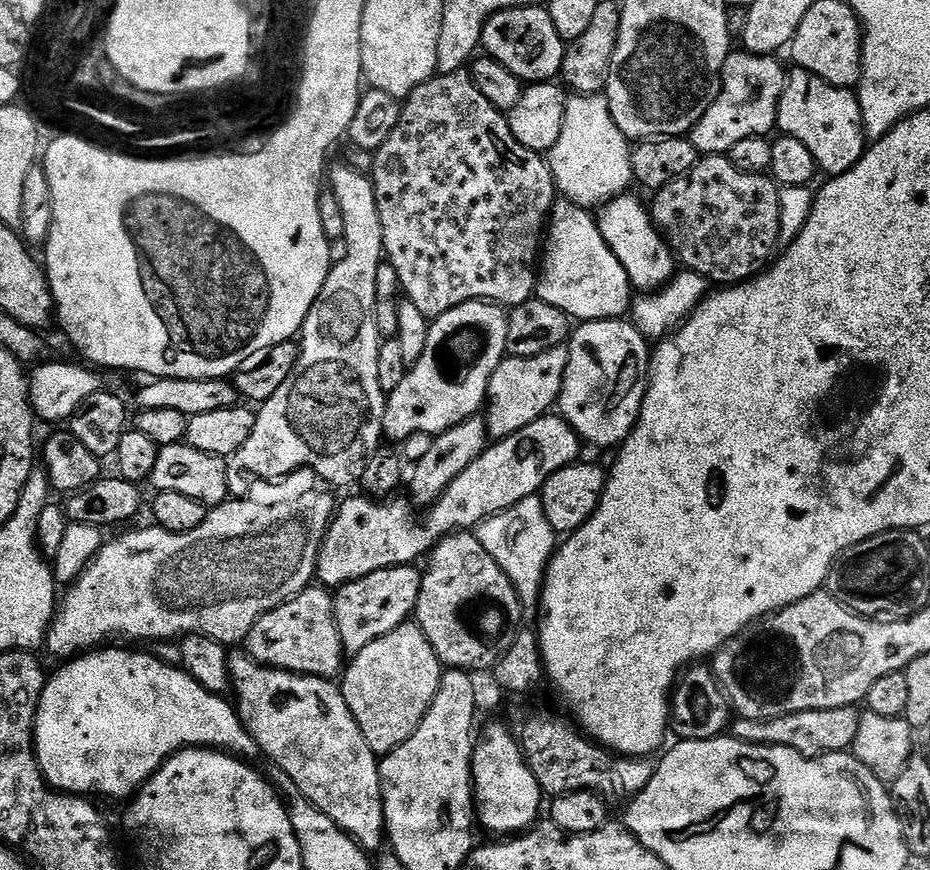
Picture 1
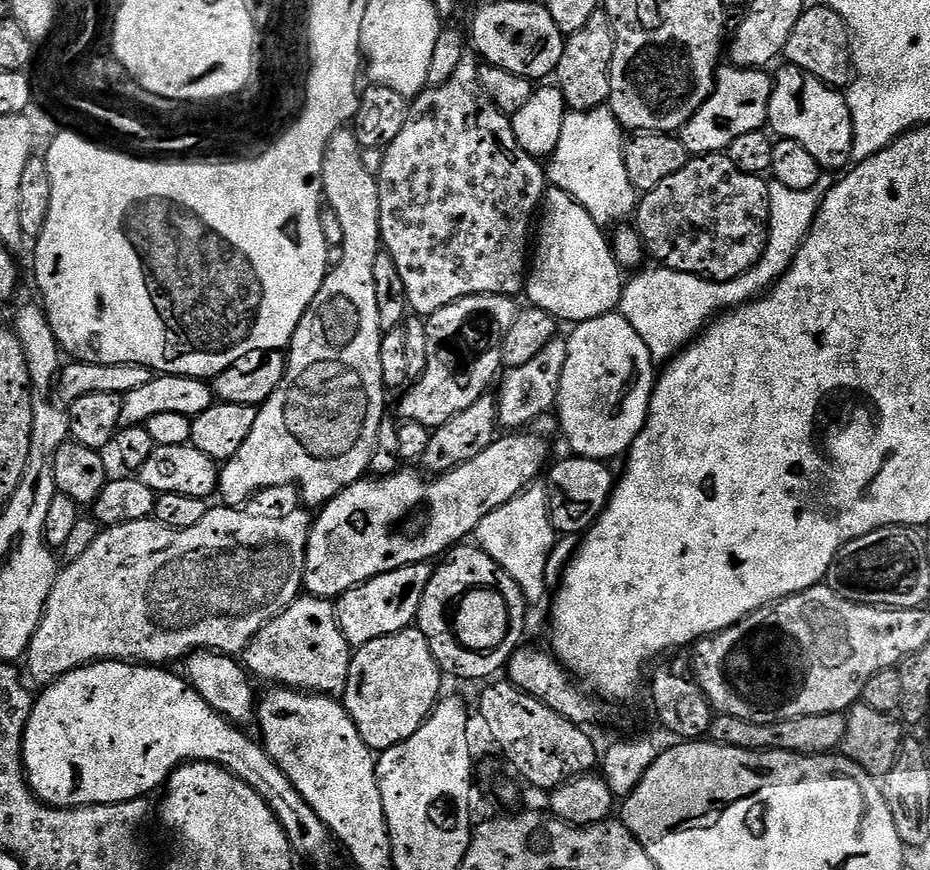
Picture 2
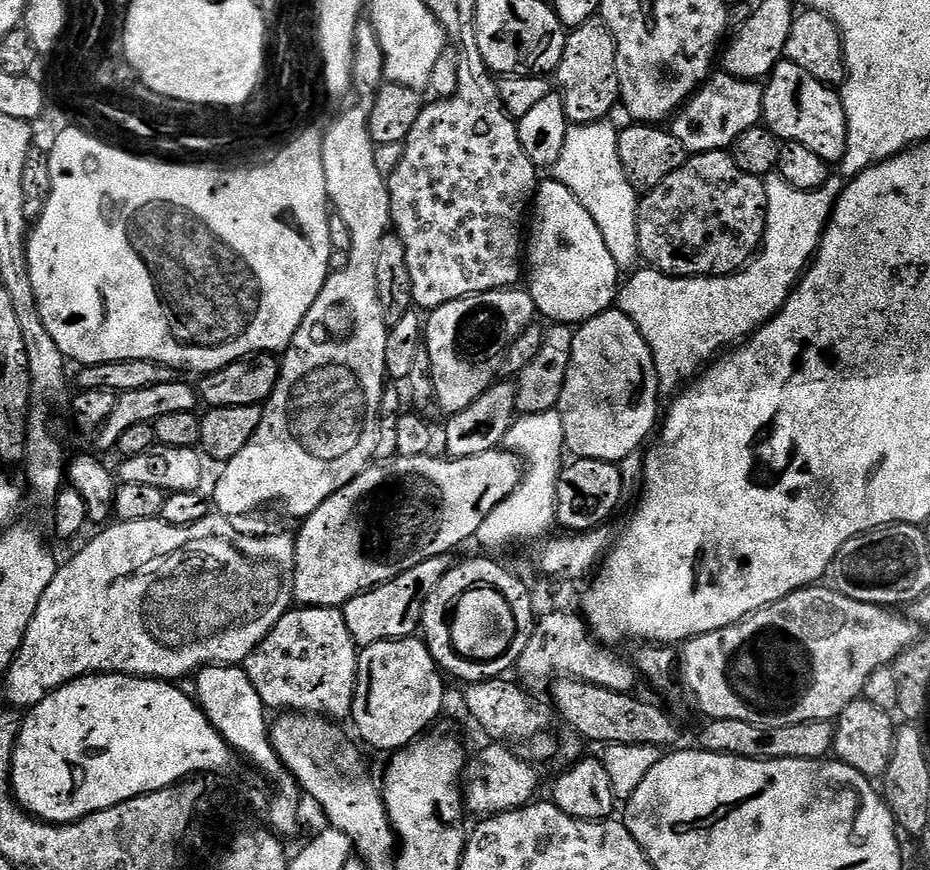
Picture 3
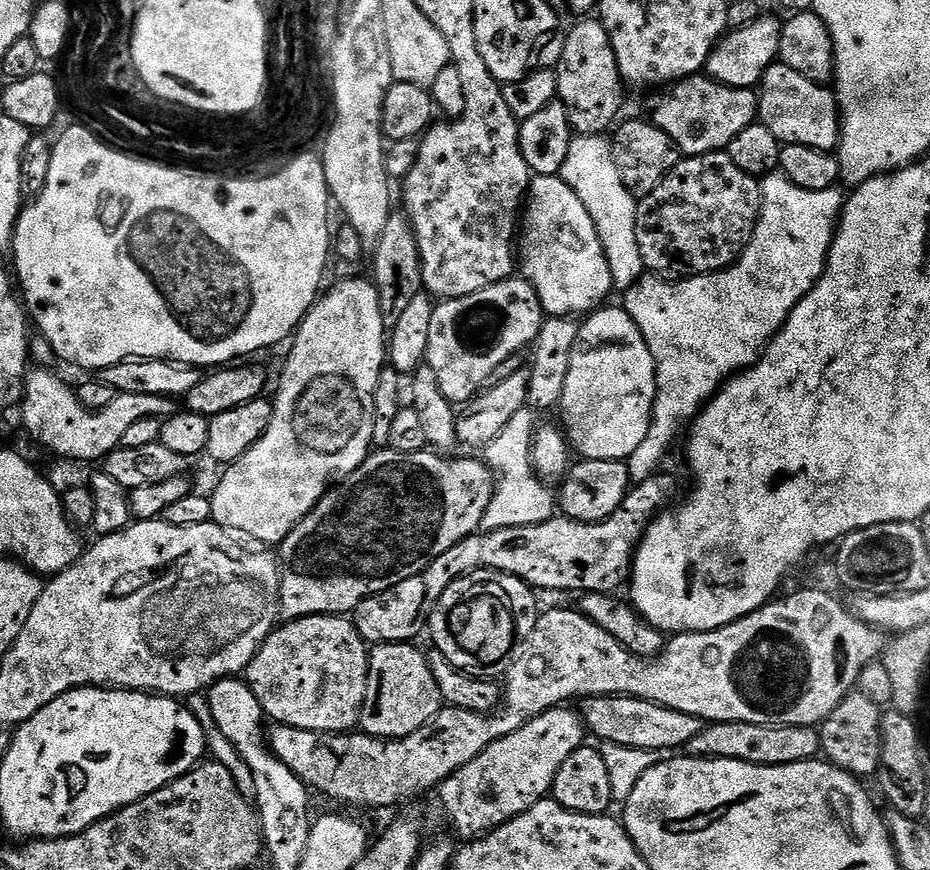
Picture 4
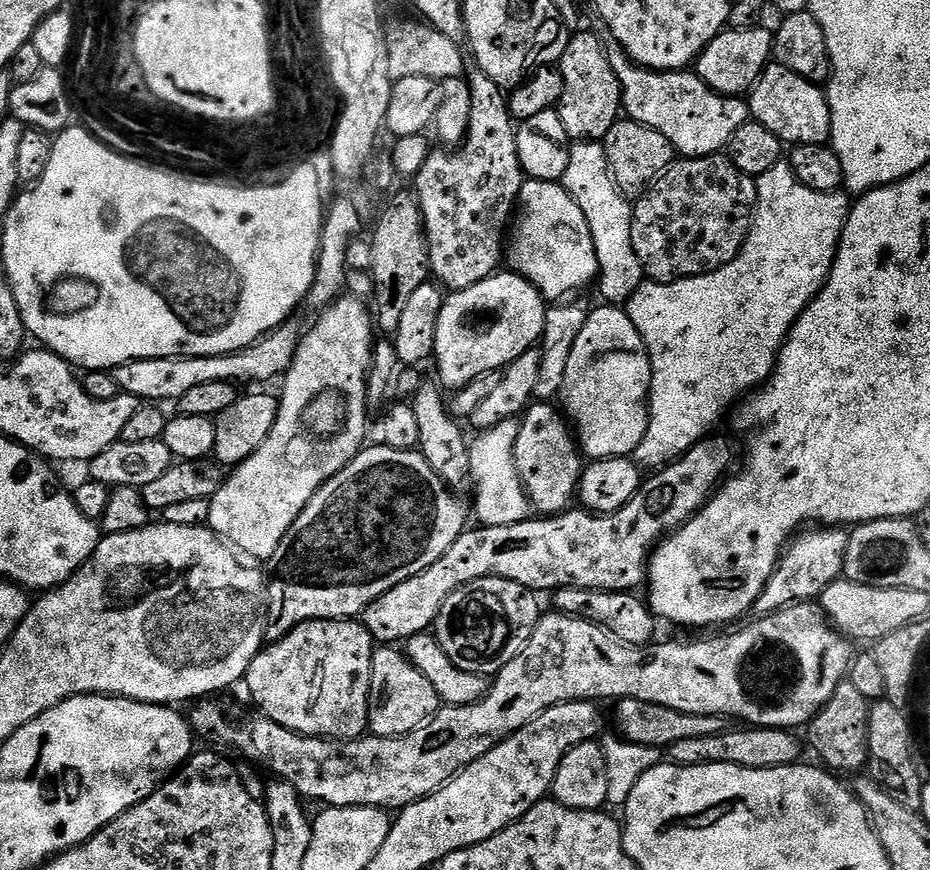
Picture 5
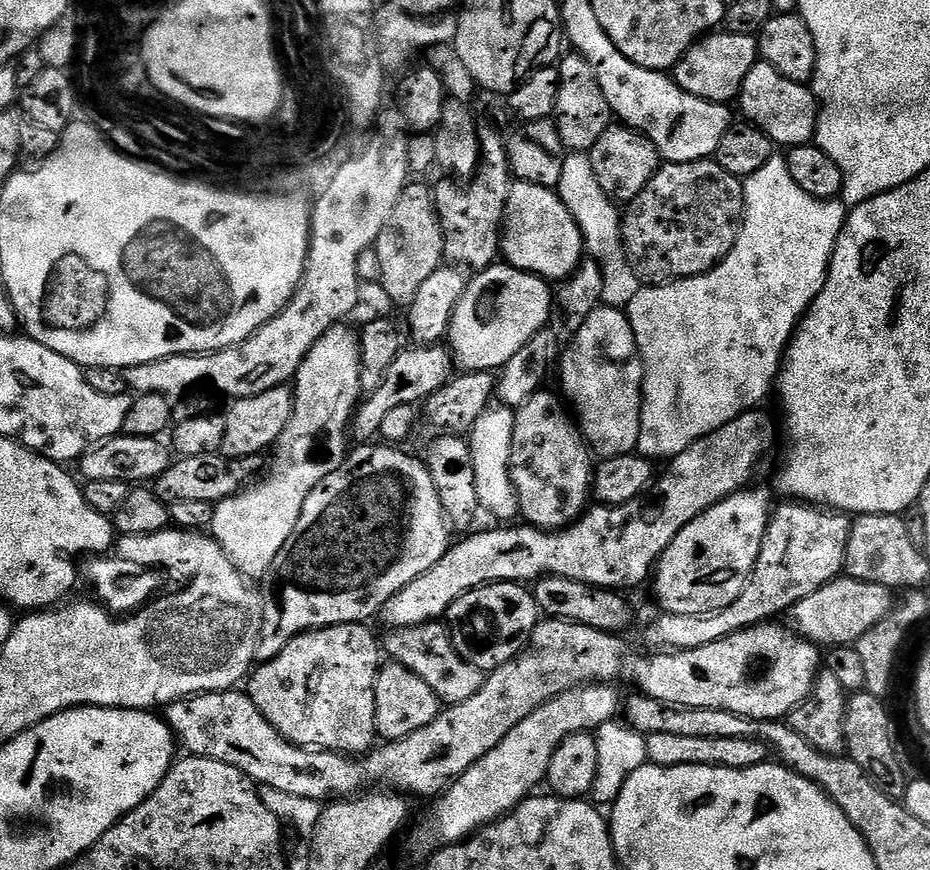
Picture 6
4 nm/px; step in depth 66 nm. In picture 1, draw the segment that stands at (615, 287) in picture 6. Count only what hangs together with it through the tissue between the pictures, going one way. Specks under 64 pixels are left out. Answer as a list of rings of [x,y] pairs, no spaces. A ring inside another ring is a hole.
[[[576,94],[565,103],[562,134],[558,134],[558,142],[554,142],[546,159],[557,193],[579,208],[599,209],[617,196],[625,195],[634,184],[630,141],[618,130],[604,94]]]

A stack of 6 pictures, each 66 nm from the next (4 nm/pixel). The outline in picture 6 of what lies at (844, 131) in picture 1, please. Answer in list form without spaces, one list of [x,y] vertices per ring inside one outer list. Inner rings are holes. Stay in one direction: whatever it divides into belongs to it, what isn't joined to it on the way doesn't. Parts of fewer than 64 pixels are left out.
[[[758,62],[750,70],[738,97],[743,119],[760,128],[777,146],[808,146],[816,139],[818,101],[807,83],[786,78],[767,62]]]

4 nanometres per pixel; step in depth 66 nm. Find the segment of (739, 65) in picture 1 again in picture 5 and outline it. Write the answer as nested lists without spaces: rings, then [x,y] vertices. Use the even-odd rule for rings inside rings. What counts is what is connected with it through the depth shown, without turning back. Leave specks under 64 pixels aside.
[[[609,43],[607,49],[610,66],[614,66],[614,74],[620,83],[620,99],[627,119],[650,126],[650,130],[658,130],[658,134],[670,138],[681,157],[717,155],[727,149],[734,130],[748,123],[747,99],[724,96],[708,88],[695,71],[653,72],[633,64],[619,44]]]

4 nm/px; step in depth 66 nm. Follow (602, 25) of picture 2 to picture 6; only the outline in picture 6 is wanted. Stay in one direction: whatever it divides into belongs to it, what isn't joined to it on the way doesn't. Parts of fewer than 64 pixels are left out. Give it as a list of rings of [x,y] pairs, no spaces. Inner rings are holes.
[[[581,54],[571,55],[565,55],[559,65],[560,94],[556,103],[554,123],[560,131],[565,149],[588,154],[598,142],[598,138],[602,138],[602,134],[606,134],[606,130],[614,123],[614,117],[608,96],[604,93],[592,61]]]

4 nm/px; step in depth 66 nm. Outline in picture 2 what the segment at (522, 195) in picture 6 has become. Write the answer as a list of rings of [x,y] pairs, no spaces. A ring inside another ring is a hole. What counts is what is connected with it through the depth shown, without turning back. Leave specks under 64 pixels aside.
[[[552,188],[544,197],[542,215],[538,220],[538,236],[540,232],[540,245],[535,245],[534,259],[530,264],[530,271],[526,276],[527,303],[534,308],[546,310],[557,321],[593,320],[599,316],[606,316],[617,311],[620,296],[624,293],[626,283],[622,275],[622,269],[618,261],[613,245],[606,237],[605,229],[600,228],[590,214],[574,198],[570,198],[561,188]]]

